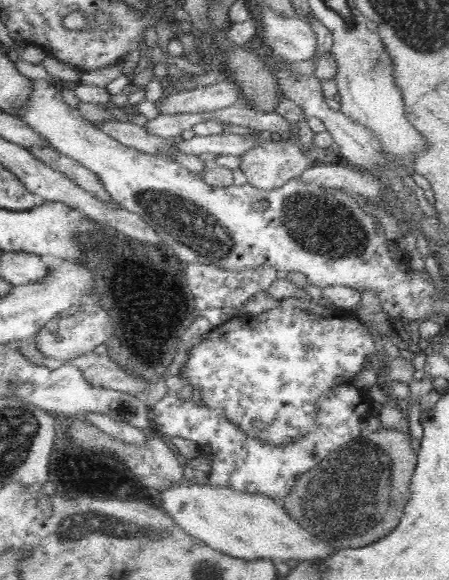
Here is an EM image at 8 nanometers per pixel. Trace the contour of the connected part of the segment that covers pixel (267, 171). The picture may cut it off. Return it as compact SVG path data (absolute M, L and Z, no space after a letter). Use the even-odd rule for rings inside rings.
M281 138L281 140L274 140L273 142L262 141L259 148L255 147L241 157L239 169L245 172L247 183L256 189L277 189L281 185L285 185L289 178L300 177L301 173L306 171L309 160L304 152L297 140L290 138Z

